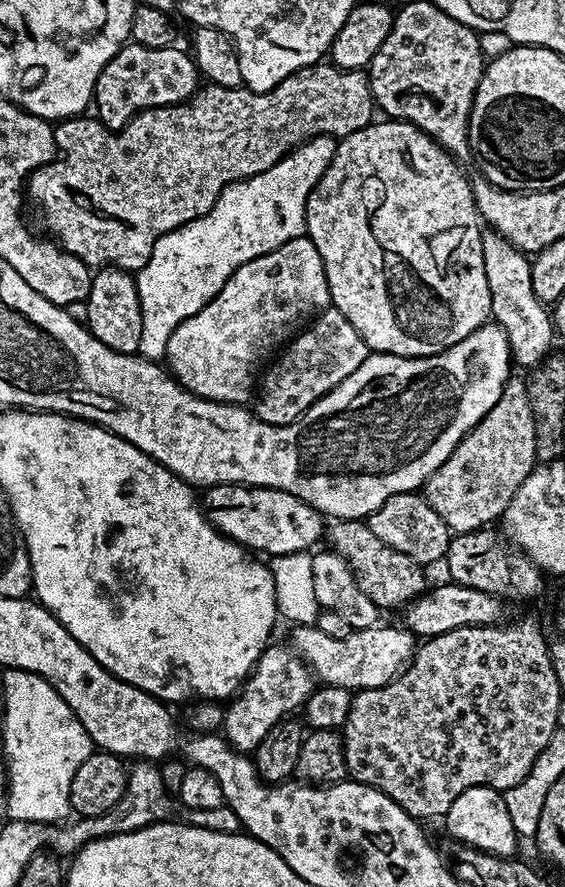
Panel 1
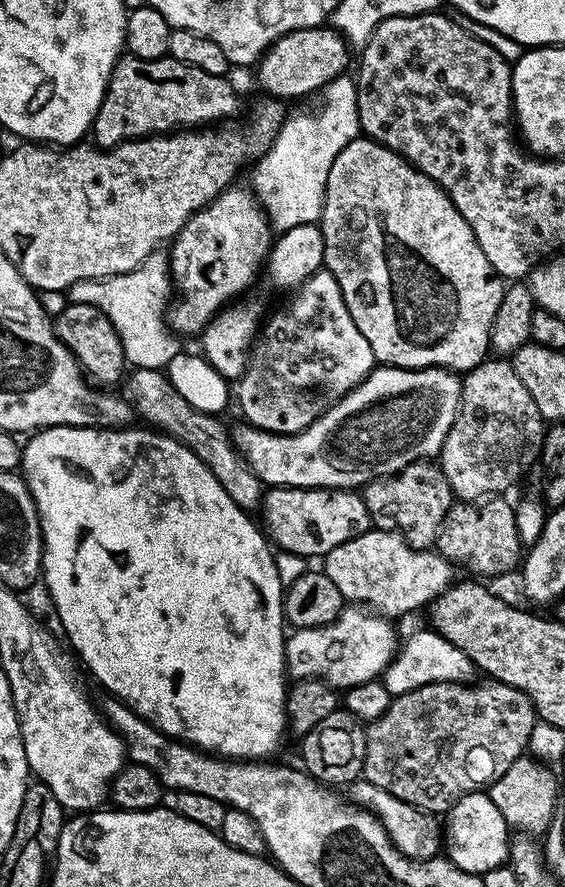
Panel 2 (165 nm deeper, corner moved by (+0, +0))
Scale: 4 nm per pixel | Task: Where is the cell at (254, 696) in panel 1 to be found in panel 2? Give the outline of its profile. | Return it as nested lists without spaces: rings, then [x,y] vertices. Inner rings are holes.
[[[348,606],[333,624],[327,624],[325,628],[293,631],[284,646],[287,675],[293,681],[325,680],[337,690],[368,684],[383,673],[398,651],[396,632],[388,624],[391,623],[379,614]]]

